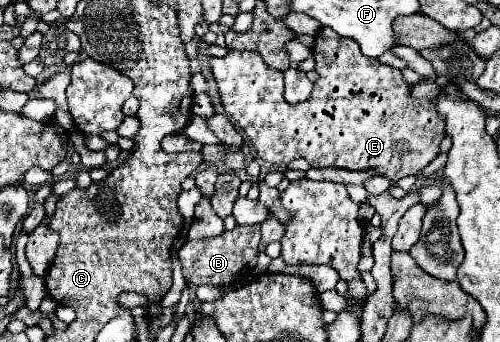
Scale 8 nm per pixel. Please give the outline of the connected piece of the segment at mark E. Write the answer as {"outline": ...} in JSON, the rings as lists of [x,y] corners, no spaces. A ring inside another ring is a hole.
{"outline":[[[321,28],[315,36],[313,56],[317,62],[319,80],[313,84],[311,98],[301,104],[287,104],[283,100],[281,72],[267,68],[261,56],[255,52],[229,52],[225,58],[209,58],[213,76],[221,90],[221,102],[225,112],[241,126],[241,130],[253,142],[257,156],[269,164],[287,164],[295,158],[305,158],[311,166],[335,166],[345,170],[375,170],[389,180],[419,174],[439,154],[439,144],[445,136],[445,120],[435,108],[433,100],[411,98],[411,86],[403,80],[403,72],[381,64],[379,60],[367,60],[361,56],[355,42],[341,38],[331,28]]]}

